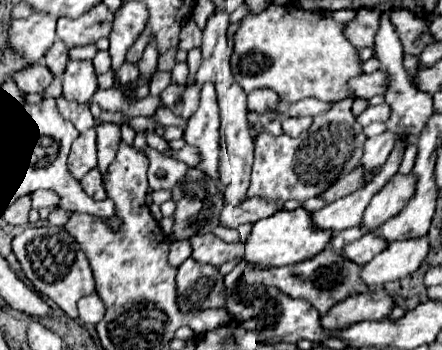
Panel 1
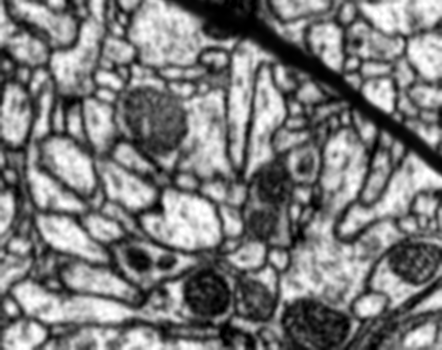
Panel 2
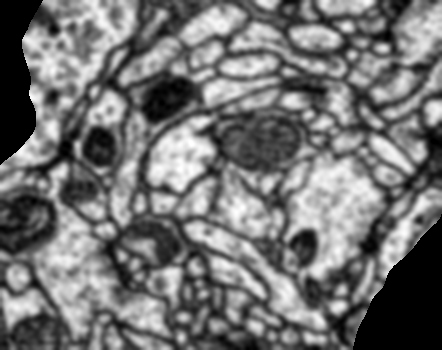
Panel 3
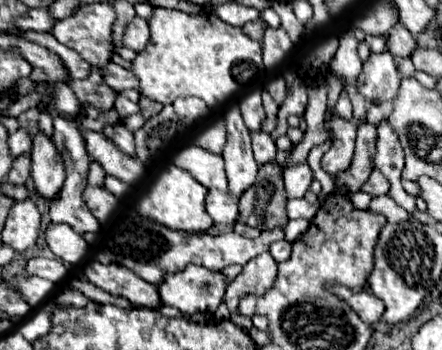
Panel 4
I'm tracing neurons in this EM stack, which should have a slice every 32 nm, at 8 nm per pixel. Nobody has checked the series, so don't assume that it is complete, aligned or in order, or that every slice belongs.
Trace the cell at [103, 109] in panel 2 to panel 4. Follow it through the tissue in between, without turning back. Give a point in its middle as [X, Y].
[122, 137]

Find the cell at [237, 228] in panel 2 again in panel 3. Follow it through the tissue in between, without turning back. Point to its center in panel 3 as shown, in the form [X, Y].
[162, 202]

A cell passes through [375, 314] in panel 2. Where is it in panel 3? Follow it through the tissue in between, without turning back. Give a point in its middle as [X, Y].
[16, 276]

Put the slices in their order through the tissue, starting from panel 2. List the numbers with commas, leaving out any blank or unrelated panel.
2, 1, 3, 4

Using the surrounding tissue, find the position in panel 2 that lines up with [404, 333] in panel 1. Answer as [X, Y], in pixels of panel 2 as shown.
[51, 307]

